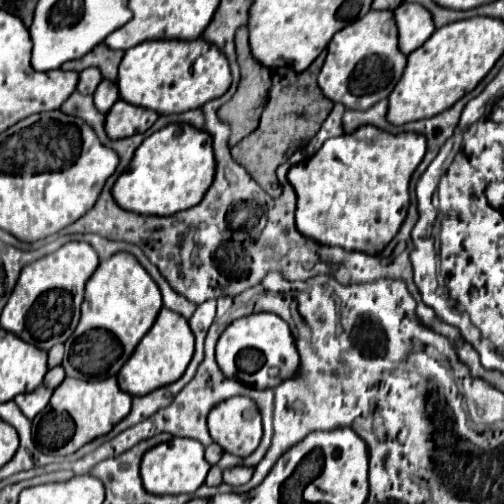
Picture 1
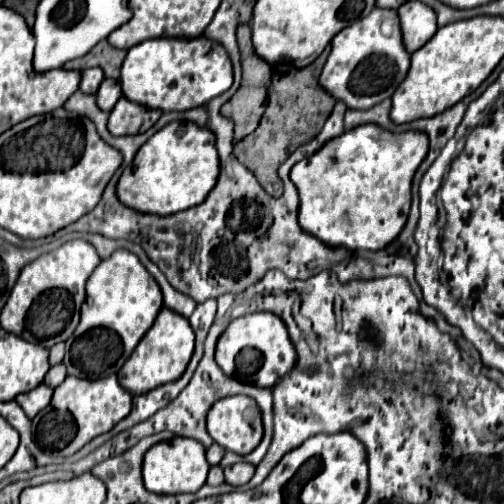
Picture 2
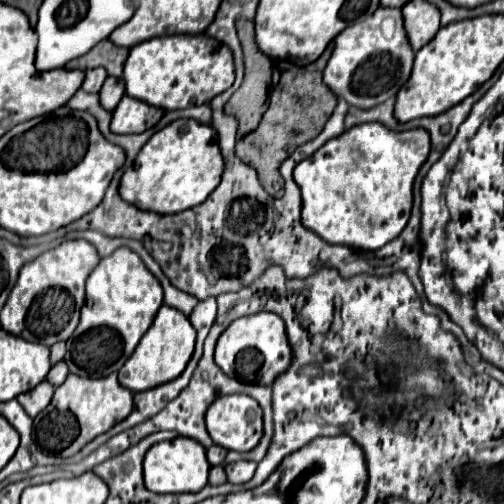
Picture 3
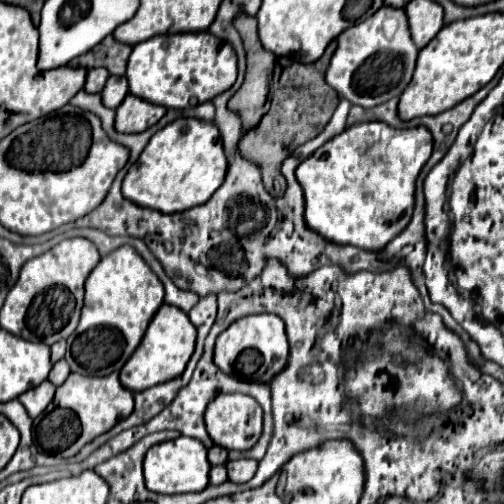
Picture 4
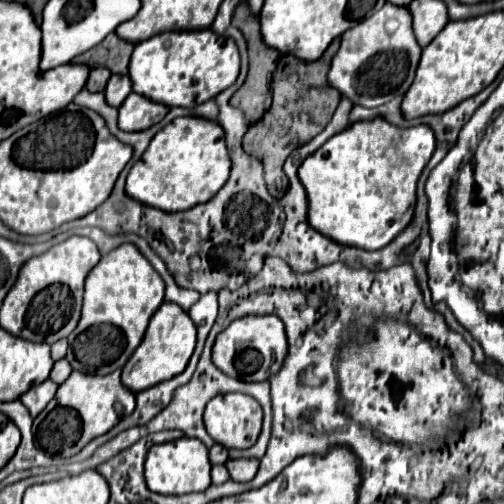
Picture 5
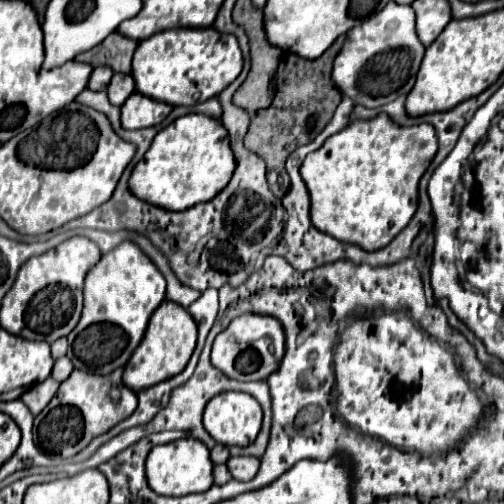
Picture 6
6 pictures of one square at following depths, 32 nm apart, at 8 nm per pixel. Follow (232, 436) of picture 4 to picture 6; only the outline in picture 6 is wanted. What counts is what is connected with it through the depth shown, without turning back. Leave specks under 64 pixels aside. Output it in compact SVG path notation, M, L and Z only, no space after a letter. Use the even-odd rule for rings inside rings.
M222 392L214 396L204 410L204 428L226 446L248 446L262 426L262 408L246 392Z

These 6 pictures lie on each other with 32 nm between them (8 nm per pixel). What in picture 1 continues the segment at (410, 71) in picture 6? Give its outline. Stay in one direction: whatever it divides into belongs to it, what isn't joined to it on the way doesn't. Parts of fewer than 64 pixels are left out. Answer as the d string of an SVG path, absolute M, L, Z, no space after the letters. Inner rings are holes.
M372 10L368 16L348 24L328 44L328 56L318 76L322 92L352 110L368 110L376 102L390 96L392 88L400 82L408 56L398 46L398 28L394 12Z

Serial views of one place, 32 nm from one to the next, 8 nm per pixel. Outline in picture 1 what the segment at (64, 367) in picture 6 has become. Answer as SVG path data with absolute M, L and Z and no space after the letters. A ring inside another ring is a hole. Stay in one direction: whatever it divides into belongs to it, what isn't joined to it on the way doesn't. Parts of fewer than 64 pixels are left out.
M54 366L54 368L50 368L48 370L48 374L46 374L46 378L44 378L44 384L48 386L48 388L56 388L62 380L66 378L66 374L64 374L64 368L62 366Z

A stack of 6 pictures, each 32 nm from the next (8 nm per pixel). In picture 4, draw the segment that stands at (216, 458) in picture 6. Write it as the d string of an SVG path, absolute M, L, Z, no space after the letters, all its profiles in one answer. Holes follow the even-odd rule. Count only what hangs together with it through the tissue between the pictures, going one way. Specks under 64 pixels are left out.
M212 446L212 448L208 450L208 460L210 460L212 466L216 466L216 464L226 464L226 460L228 460L228 450L222 448L222 446Z

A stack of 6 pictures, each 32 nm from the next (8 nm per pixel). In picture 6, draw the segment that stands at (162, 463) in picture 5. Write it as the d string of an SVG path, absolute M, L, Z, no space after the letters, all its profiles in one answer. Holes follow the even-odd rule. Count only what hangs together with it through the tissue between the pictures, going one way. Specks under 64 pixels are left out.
M182 438L164 446L152 448L146 460L146 478L154 492L162 496L186 496L196 492L206 492L214 484L212 474L214 462L210 460L210 450L196 438Z

